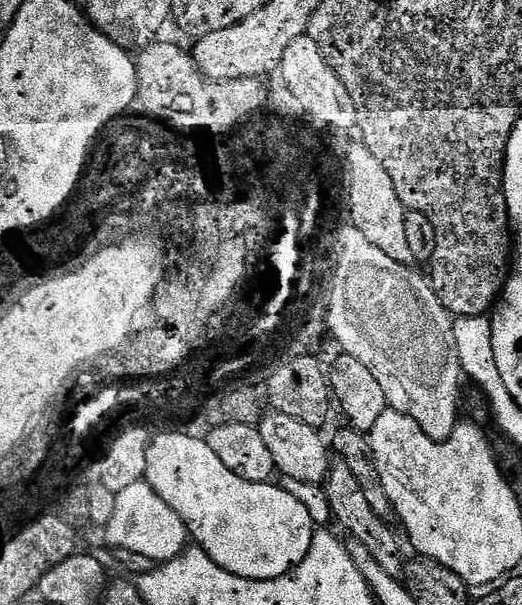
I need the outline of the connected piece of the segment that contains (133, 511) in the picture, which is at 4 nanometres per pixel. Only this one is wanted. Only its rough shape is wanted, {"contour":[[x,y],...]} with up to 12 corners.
{"contour":[[145,482],[116,493],[114,548],[156,562],[188,544],[186,524]]}

